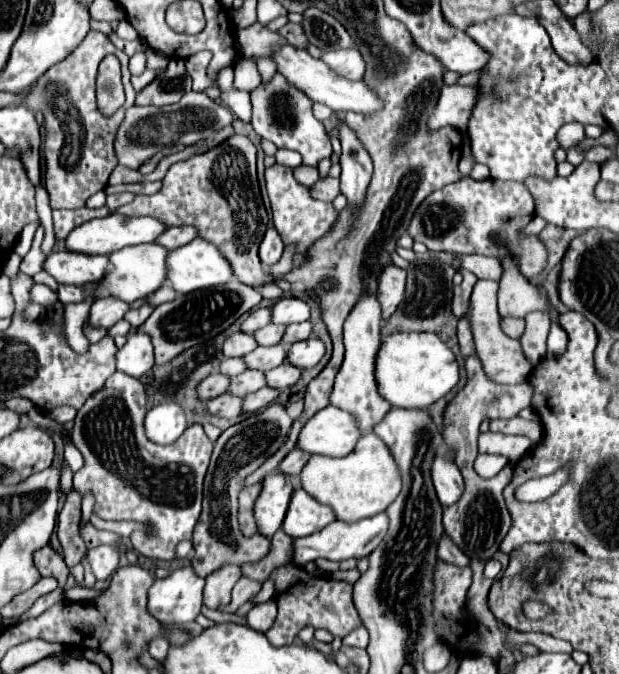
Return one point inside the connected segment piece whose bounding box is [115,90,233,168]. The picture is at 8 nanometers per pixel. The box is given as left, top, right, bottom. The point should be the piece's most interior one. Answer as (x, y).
(146, 129)

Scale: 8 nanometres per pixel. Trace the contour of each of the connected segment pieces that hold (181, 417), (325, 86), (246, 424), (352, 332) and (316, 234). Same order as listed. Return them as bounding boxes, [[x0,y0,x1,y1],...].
[[145,402,187,444],[271,44,383,114],[191,404,291,576],[331,296,391,430],[265,164,337,266]]

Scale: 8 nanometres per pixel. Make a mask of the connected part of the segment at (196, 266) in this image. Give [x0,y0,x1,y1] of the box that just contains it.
[167,238,233,294]

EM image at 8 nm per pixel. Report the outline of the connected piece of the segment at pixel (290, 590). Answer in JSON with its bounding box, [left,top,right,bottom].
[265,566,361,646]

